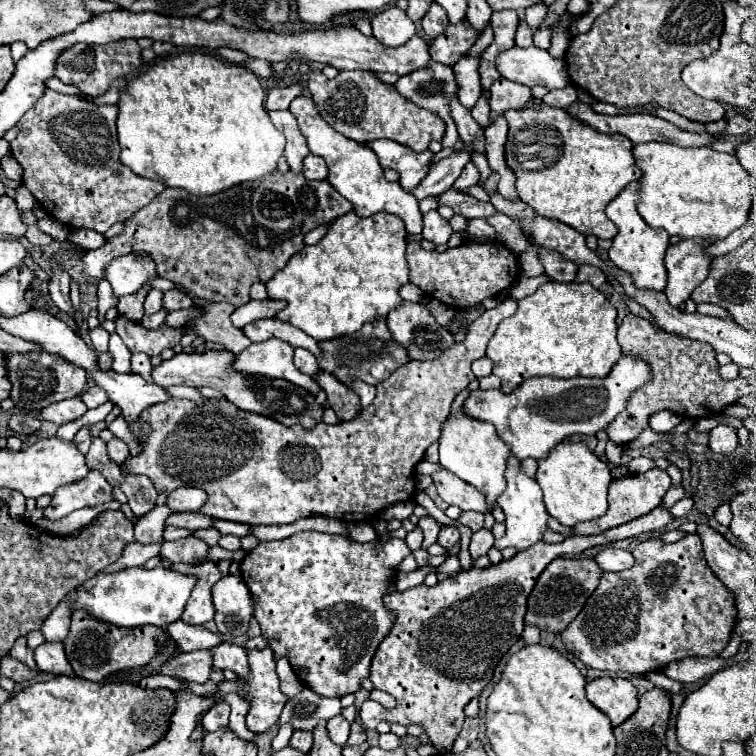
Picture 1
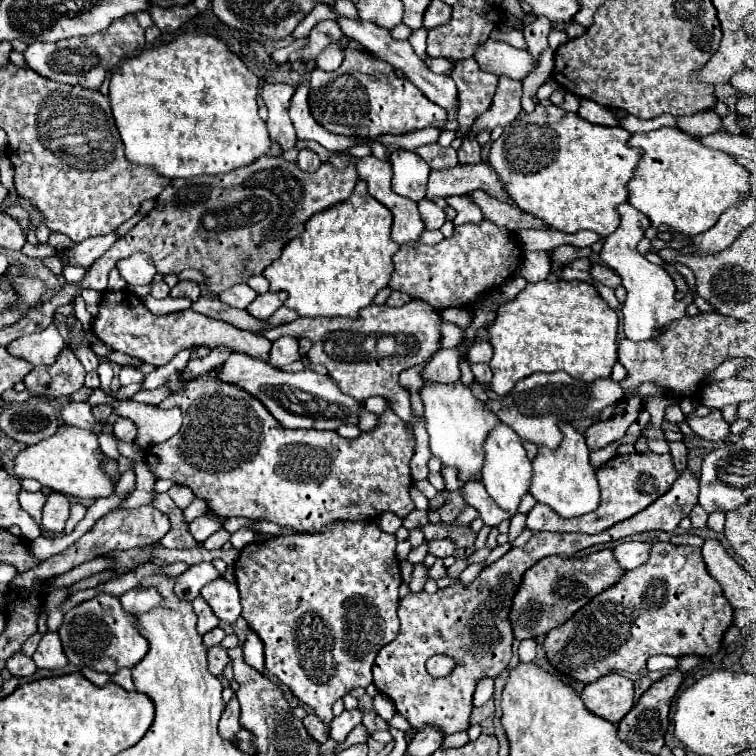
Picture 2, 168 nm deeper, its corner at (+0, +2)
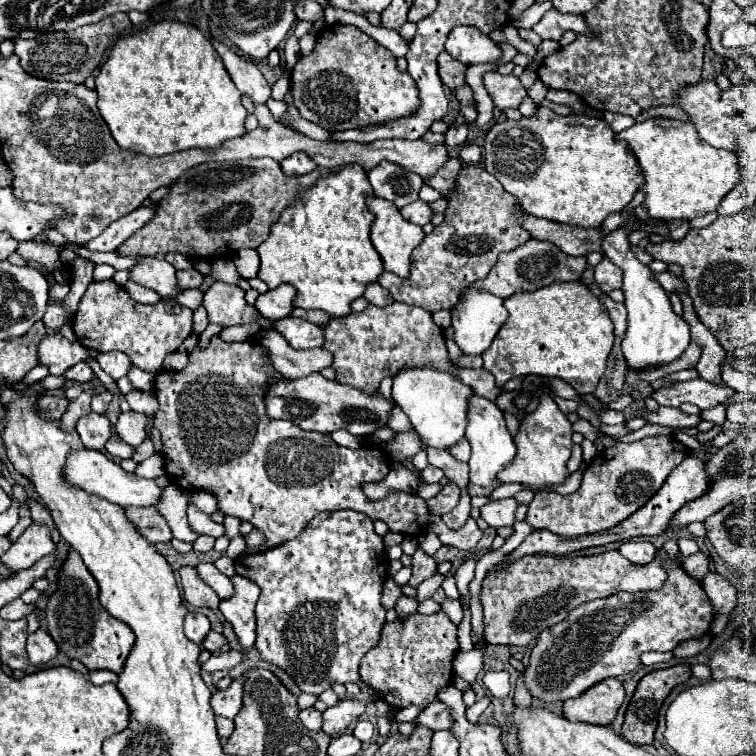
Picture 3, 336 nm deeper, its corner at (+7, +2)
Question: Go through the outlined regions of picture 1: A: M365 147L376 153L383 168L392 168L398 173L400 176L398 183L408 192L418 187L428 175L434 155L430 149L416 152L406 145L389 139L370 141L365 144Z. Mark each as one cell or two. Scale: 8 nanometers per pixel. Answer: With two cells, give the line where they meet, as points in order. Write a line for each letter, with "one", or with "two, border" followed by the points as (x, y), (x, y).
A: one

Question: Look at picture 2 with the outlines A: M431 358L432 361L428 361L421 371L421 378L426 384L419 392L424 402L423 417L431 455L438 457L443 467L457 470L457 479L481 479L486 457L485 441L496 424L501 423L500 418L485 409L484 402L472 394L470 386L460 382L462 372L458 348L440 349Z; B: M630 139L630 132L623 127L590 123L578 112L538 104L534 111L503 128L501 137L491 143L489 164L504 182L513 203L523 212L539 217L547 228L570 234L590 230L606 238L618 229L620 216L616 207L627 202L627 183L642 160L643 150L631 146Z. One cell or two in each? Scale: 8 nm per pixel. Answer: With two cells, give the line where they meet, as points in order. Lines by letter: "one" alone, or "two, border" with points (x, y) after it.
A: two, border (458, 380), (444, 384), (434, 382), (426, 384)
B: one

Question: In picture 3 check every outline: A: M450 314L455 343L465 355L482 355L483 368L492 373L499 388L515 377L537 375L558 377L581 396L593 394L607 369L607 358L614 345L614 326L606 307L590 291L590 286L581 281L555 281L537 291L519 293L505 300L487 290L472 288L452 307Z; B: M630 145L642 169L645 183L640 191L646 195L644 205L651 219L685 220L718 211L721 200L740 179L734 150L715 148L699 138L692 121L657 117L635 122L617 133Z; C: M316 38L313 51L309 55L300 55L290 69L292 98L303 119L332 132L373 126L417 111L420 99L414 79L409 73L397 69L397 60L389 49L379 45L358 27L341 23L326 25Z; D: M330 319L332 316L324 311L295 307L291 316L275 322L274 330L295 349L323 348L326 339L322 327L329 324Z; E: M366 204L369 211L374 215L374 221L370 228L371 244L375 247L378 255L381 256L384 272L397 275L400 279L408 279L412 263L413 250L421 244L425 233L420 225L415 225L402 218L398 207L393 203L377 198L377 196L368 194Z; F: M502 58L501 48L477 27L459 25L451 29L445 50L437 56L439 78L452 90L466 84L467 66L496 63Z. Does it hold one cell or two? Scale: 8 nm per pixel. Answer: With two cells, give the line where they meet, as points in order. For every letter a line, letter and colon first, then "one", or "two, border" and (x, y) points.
A: two, border (503, 300), (502, 304), (507, 312), (507, 318), (482, 354)
B: one
C: one
D: two, border (290, 316), (304, 318), (321, 328)
E: one
F: two, border (445, 50), (456, 58), (466, 66)

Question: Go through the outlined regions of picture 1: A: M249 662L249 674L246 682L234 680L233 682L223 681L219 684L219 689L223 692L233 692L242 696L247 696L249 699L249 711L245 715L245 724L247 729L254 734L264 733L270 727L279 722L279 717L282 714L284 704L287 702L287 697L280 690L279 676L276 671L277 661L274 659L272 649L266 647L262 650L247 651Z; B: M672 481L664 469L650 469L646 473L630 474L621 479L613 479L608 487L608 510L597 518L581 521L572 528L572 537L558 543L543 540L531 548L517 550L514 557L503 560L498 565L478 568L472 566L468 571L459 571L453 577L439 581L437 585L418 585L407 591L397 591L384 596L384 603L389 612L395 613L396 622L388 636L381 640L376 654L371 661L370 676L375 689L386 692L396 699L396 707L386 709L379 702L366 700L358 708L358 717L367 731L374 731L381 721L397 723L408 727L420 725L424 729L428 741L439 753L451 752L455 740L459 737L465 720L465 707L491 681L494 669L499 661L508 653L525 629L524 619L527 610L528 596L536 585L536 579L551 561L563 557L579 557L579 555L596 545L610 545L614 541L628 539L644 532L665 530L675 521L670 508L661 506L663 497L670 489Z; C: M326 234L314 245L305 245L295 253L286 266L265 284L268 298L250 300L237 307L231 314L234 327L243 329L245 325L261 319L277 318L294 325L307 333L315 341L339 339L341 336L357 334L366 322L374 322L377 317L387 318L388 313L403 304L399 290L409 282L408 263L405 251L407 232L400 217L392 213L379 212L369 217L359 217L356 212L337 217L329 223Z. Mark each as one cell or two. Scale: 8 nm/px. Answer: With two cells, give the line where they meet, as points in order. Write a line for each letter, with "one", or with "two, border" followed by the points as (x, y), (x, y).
A: one
B: two, border (660, 506), (637, 519), (608, 528), (604, 532), (574, 535)
C: two, border (268, 298), (284, 299), (286, 301), (284, 307), (275, 315), (276, 317)

